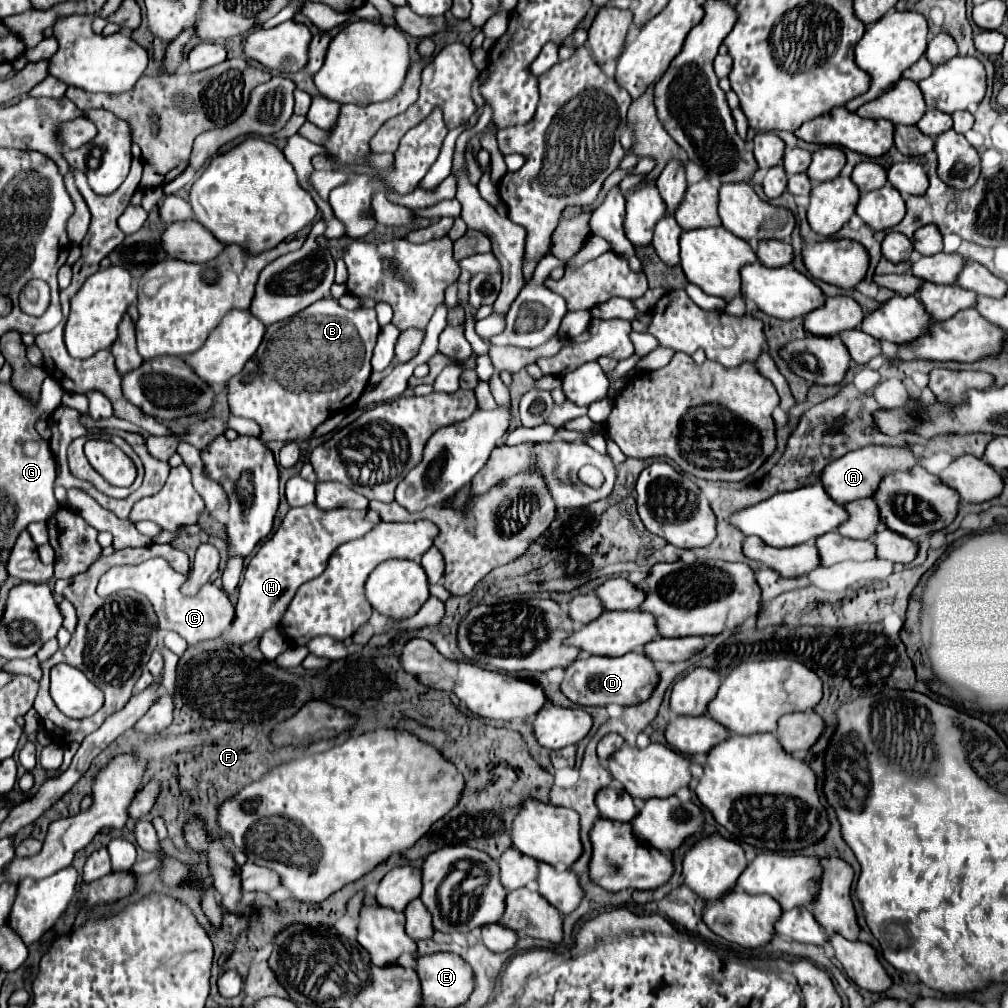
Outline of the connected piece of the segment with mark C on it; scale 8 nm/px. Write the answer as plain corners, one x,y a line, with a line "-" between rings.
150,558
142,564
136,566
114,566
110,568
102,578
100,578
100,596
106,598
118,590
126,590
132,588
140,594
144,594
160,620
160,628
162,630
172,630
176,634
180,634
190,646
202,642
202,640
214,640
218,636
222,636
230,622
234,620
234,606
228,598
228,594
218,588
216,584
204,584
202,590
198,592
198,596
186,598
180,594
180,586
186,582
186,576
178,574
174,568
170,568
170,564
162,558

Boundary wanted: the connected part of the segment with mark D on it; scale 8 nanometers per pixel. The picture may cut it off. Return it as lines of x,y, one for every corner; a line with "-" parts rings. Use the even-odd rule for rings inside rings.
630,652
618,658
612,656
582,656
572,666
566,668
566,678
562,682
562,692
578,706
634,706
646,702
650,692
658,684
658,670
644,652

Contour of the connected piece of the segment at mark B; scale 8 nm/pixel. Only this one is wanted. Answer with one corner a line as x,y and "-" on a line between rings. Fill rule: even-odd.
318,300
296,316
268,326
264,334
264,350
248,360
244,370
228,380
228,404
234,416
250,418
260,426
260,438
270,440
310,440
314,430
332,414
344,410
350,394
352,404
362,396
370,378
370,358
380,332
374,308
344,310
336,300

